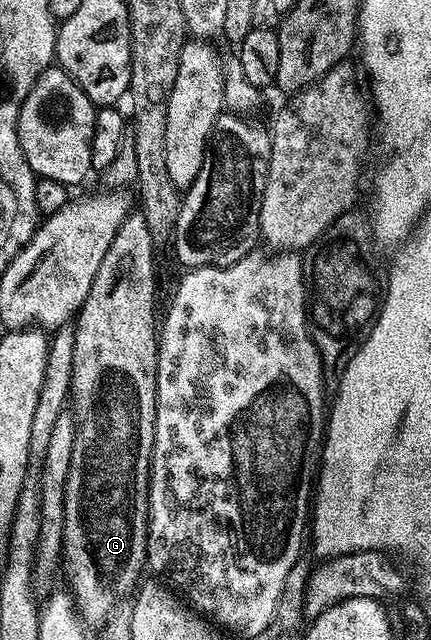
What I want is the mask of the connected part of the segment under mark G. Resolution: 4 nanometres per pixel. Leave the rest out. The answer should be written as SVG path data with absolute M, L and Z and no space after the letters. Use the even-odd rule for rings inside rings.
M132 212L124 219L124 223L118 228L118 232L114 236L110 248L106 248L106 256L102 256L102 264L98 267L98 272L94 276L94 284L90 284L90 292L86 296L83 306L78 311L78 317L75 319L76 335L74 336L74 376L72 377L72 393L70 402L73 406L76 416L76 431L74 432L74 452L70 455L70 476L66 480L64 487L66 488L66 520L64 521L64 552L63 559L68 560L68 570L72 573L72 586L74 597L78 603L78 608L83 614L85 621L92 624L103 623L104 618L108 615L108 610L116 602L117 598L125 595L128 589L135 587L141 581L140 569L143 571L146 566L148 556L148 471L152 469L152 445L154 444L154 424L156 423L156 352L158 349L158 320L156 318L156 250L152 247L154 236L150 232L150 228L146 224L143 213Z

